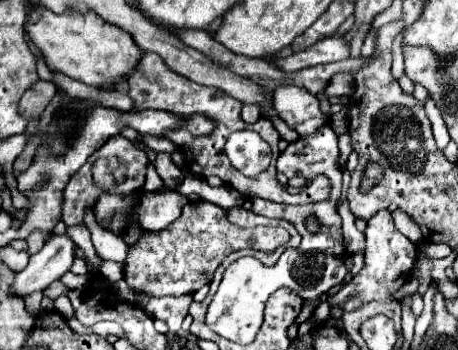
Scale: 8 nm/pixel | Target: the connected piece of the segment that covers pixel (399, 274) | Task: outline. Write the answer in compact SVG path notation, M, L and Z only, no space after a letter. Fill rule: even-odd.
M382 209L370 221L366 227L366 257L364 257L364 267L358 275L352 277L348 285L342 285L338 293L328 297L330 305L340 305L344 313L354 311L362 307L364 303L378 301L378 303L390 303L394 301L394 293L404 287L404 283L412 277L414 263L418 259L418 247L412 243L406 235L402 235L396 227L388 209Z

